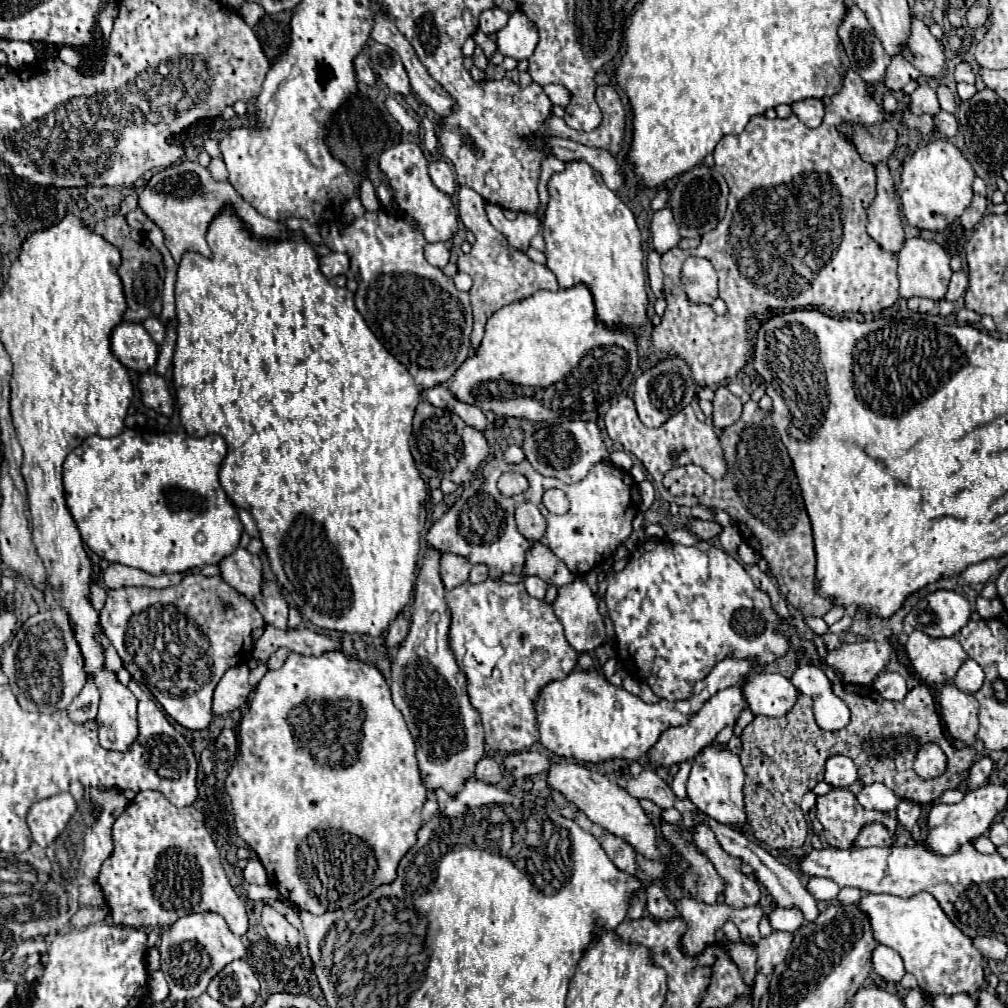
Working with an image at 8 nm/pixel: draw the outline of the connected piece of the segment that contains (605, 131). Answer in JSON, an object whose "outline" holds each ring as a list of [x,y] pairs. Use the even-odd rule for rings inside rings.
{"outline":[[[601,85],[595,93],[597,105],[603,113],[603,121],[593,133],[585,131],[575,131],[569,125],[561,127],[561,117],[551,115],[549,117],[549,131],[555,137],[567,137],[571,141],[583,143],[587,147],[601,147],[613,153],[619,153],[623,149],[623,139],[625,139],[625,109],[623,103],[611,85]]]}

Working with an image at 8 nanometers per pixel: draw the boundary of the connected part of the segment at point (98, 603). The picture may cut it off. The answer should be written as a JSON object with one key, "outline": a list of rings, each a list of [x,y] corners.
{"outline":[[[91,585],[91,603],[97,611],[101,611],[101,607],[105,605],[105,597],[107,597],[107,591],[99,585]]]}

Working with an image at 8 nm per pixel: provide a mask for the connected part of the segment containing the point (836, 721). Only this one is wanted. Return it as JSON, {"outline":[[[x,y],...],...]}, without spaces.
{"outline":[[[813,665],[797,667],[791,677],[799,693],[811,695],[815,701],[817,725],[825,731],[839,731],[849,723],[849,707],[833,693],[825,671]]]}

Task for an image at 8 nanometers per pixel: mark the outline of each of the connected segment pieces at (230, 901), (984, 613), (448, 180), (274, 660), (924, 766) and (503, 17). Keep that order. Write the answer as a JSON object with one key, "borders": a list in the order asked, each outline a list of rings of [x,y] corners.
{"borders":[[[[141,791],[123,811],[123,815],[113,823],[113,853],[101,865],[99,885],[105,895],[105,903],[113,905],[115,925],[147,929],[147,927],[169,927],[179,917],[191,913],[213,911],[219,913],[235,935],[245,935],[247,931],[247,911],[245,903],[233,891],[219,851],[205,829],[203,815],[195,807],[175,807],[159,791]]],[[[979,597],[977,599],[977,613],[981,619],[995,619],[997,613],[1003,611],[1003,603],[999,599],[985,599],[985,597]]],[[[431,159],[429,163],[429,175],[433,179],[433,185],[441,189],[447,195],[453,195],[457,185],[455,185],[455,173],[453,167],[445,159]]],[[[279,649],[279,651],[275,651],[275,653],[269,657],[267,667],[269,667],[269,669],[279,669],[279,667],[285,663],[285,659],[287,659],[289,653],[291,653],[289,649]]],[[[925,743],[915,753],[913,769],[923,779],[935,779],[947,769],[947,755],[943,753],[943,749],[939,749],[939,745]]],[[[487,9],[481,13],[479,17],[479,29],[485,33],[485,35],[495,35],[499,29],[503,29],[503,25],[507,25],[509,21],[509,13],[503,11],[503,9]]]]}

